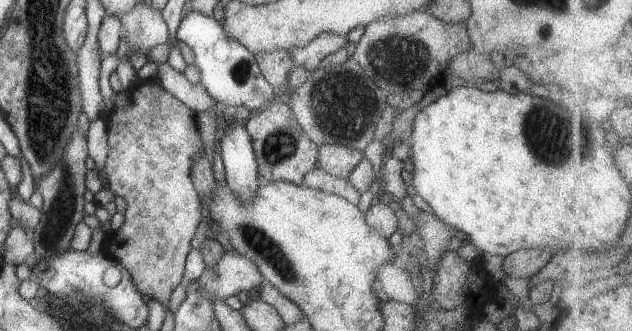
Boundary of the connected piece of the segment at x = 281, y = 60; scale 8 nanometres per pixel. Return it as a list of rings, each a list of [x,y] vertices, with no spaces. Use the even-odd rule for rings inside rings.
[[[278,49],[275,51],[260,51],[253,55],[254,61],[266,82],[273,88],[284,91],[286,75],[293,69],[288,52]]]

